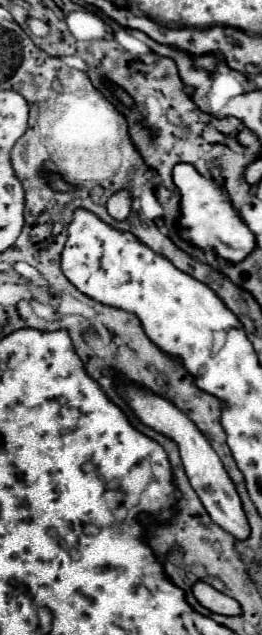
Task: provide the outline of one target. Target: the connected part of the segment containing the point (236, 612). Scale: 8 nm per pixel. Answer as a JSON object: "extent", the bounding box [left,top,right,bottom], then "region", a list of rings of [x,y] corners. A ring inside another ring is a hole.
{"extent":[193,582,241,616],"region":[[[197,582],[193,588],[193,594],[211,612],[225,614],[225,616],[241,616],[241,604],[237,600],[217,592],[213,586],[209,586],[205,582]]]}

